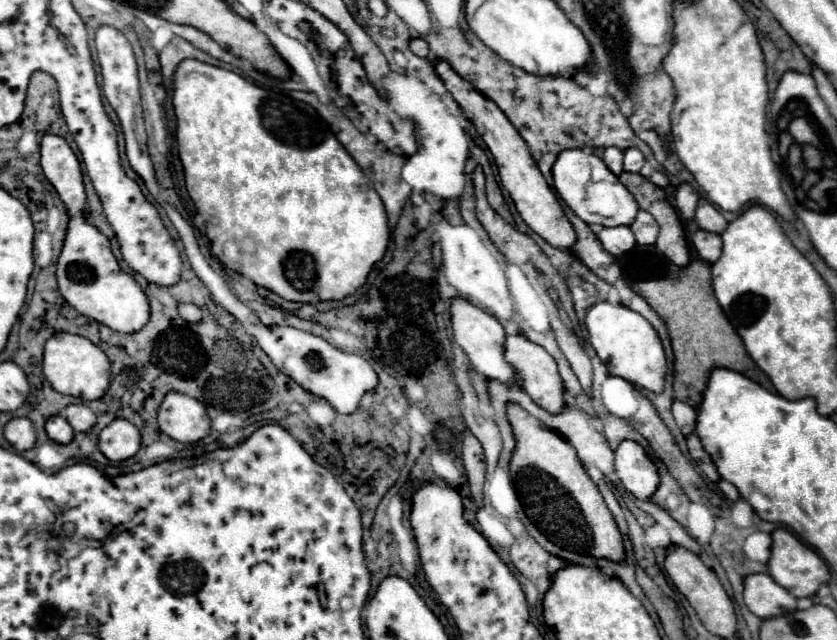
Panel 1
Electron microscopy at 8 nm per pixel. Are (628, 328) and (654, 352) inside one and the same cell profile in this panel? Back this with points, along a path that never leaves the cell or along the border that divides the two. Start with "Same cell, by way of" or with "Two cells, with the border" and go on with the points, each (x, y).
Same cell, by way of (639, 340)

